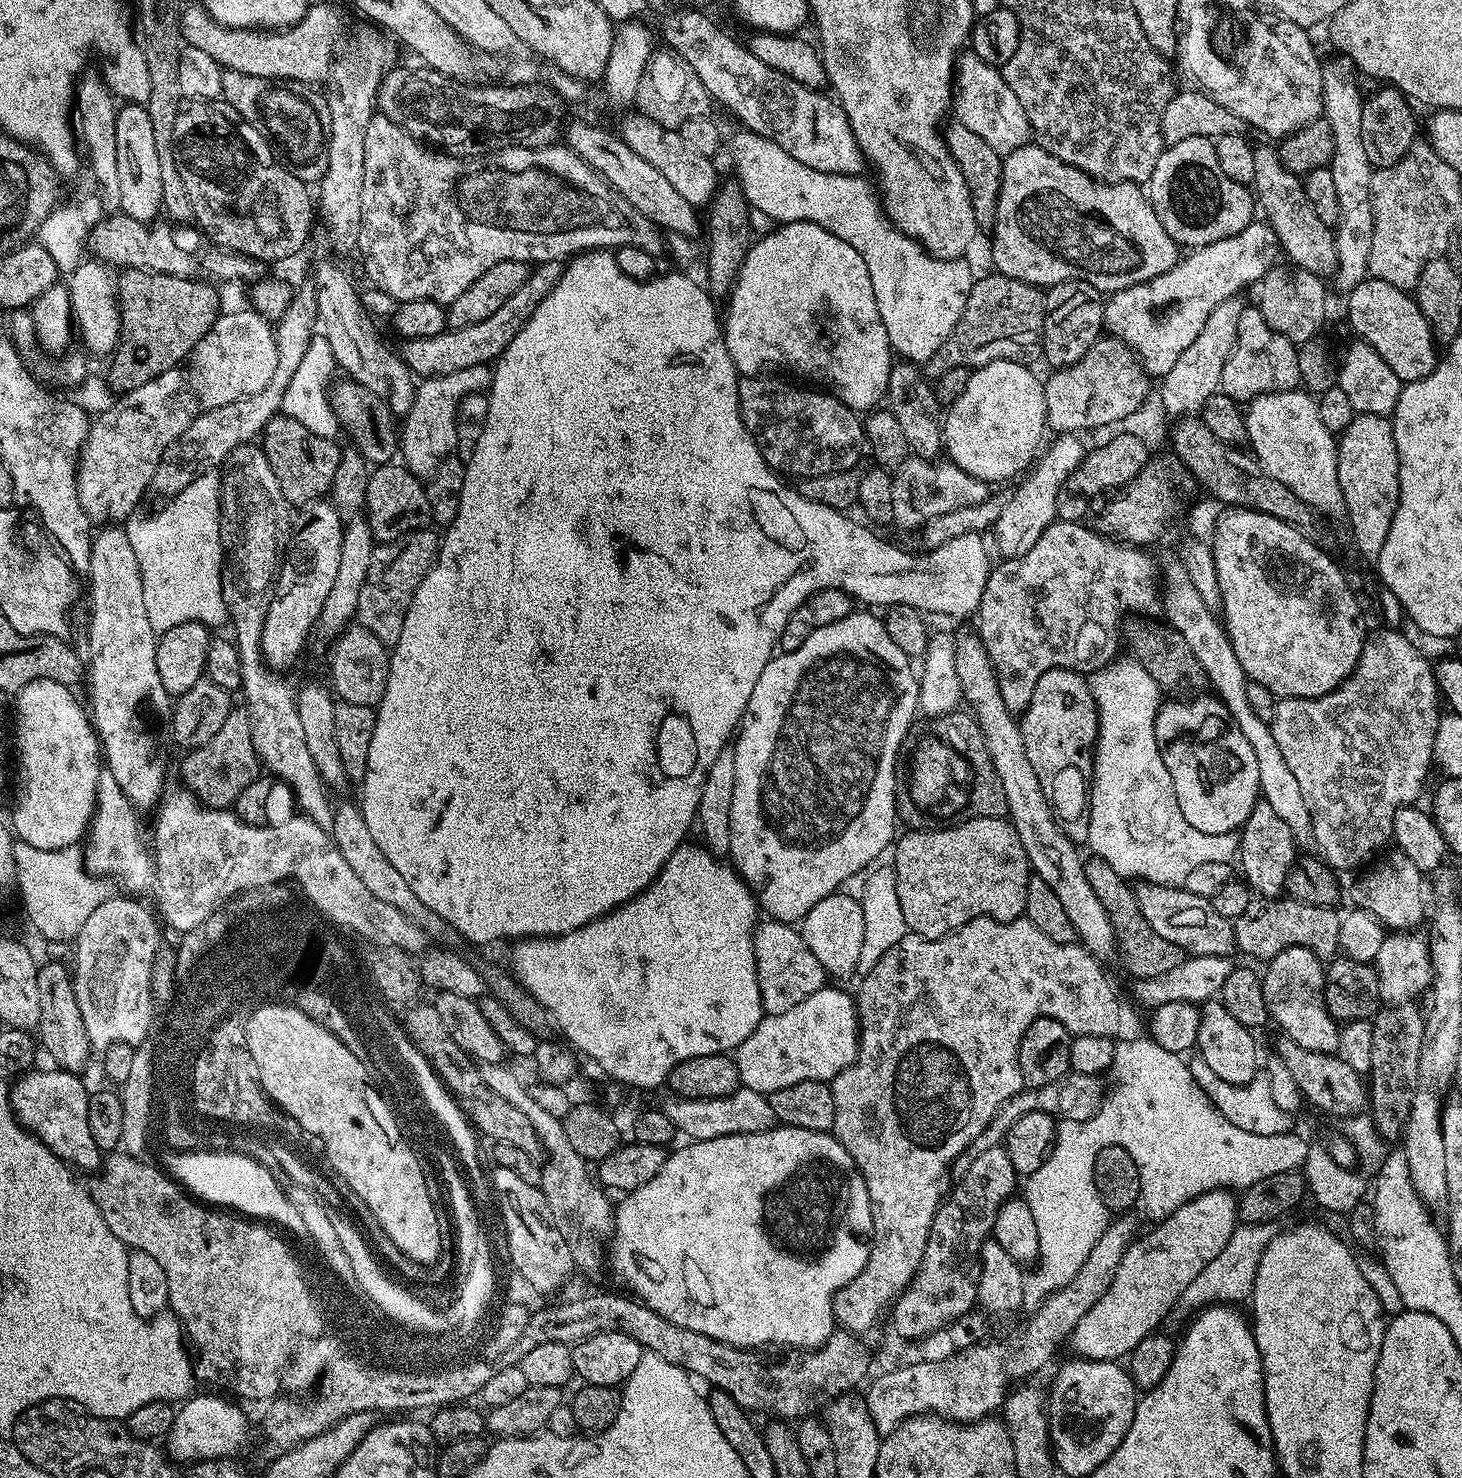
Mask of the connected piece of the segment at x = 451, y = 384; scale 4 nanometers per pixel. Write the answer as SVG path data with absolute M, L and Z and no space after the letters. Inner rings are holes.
M487 364L470 366L466 370L458 370L454 374L445 376L430 376L421 379L415 385L412 394L412 405L408 412L403 413L402 427L398 432L398 452L402 457L404 467L409 468L412 473L421 478L427 478L434 474L434 470L442 463L447 456L453 455L456 451L456 408L460 401L466 396L480 394L492 383L492 368Z

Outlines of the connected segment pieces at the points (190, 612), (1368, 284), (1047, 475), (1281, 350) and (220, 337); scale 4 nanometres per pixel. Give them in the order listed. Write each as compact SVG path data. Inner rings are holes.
M204 473L171 497L167 501L168 508L146 517L140 528L134 518L125 523L124 529L141 570L146 615L157 634L182 622L198 622L210 630L229 623L220 581L224 547L214 538L214 522L220 519L220 510L216 507L219 503L219 479Z
M1365 278L1357 288L1347 293L1348 324L1363 343L1374 346L1378 354L1398 374L1401 382L1421 380L1436 369L1438 341L1415 299L1405 289L1390 286L1390 282Z
M1060 434L1055 439L1052 445L1049 443L1039 453L1030 471L1015 485L1016 493L1012 497L1009 495L1004 501L1004 509L994 526L1001 557L1011 558L1026 554L1026 550L1030 550L1030 546L1034 546L1034 542L1042 538L1042 532L1057 519L1056 503L1060 489L1063 488L1066 478L1070 478L1072 471L1084 461L1086 447L1084 448L1080 441L1083 439L1079 435Z
M1246 306L1238 318L1236 345L1222 366L1219 391L1237 402L1247 402L1275 392L1290 392L1300 384L1298 348L1286 337L1270 330L1259 307Z
M248 306L241 312L221 311L202 342L194 346L191 364L190 392L195 399L196 396L200 399L201 409L226 406L230 402L244 400L250 394L258 394L258 390L266 390L278 366L273 325Z

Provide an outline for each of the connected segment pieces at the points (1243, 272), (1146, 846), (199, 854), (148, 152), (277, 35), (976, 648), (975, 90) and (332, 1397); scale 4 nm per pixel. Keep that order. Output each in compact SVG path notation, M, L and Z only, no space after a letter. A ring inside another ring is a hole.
M1267 222L1248 224L1246 230L1234 234L1234 238L1222 238L1222 242L1210 242L1201 248L1191 249L1190 254L1177 260L1176 265L1166 270L1166 274L1158 274L1158 278L1150 278L1141 284L1123 288L1121 292L1111 293L1104 306L1105 329L1136 353L1149 377L1162 378L1174 367L1174 362L1182 358L1182 350L1198 338L1202 326L1206 326L1206 318L1214 314L1218 305L1239 297L1240 291L1251 284L1252 287L1259 285L1260 279L1276 267L1281 256L1278 238Z
M1135 658L1127 659L1113 660L1091 673L1088 680L1098 710L1098 734L1092 757L1086 848L1095 859L1114 866L1120 876L1178 888L1202 862L1235 861L1240 837L1236 832L1202 834L1186 822L1154 734L1162 689Z
M101 771L96 791L96 808L82 844L84 867L97 878L121 884L125 893L144 898L148 888L156 899L155 911L173 931L191 928L212 912L216 900L228 892L240 892L232 882L232 864L242 850L248 850L250 830L228 808L205 808L189 788L169 787L155 809L156 825L152 828L152 864L140 834L138 811L114 782L112 774Z
M128 102L117 111L116 116L115 145L121 195L119 211L138 222L151 225L161 215L163 194L161 163L158 162L157 144L154 143L153 130L150 128L150 115L143 103Z
M196 2L181 11L180 28L183 43L187 47L210 54L210 58L214 58L214 62L218 62L227 71L277 82L301 80L304 84L312 84L329 75L334 53L345 35L344 20L339 10L332 4L316 3L309 7L307 14L296 24L279 30L257 30L227 28L204 9L203 3Z
M975 632L959 633L956 636L956 665L960 695L965 705L970 704L978 722L979 733L984 738L987 752L991 756L991 764L998 774L998 782L1002 782L1002 794L1006 794L1006 816L1011 820L1018 838L1022 842L1022 850L1026 850L1028 867L1062 902L1066 915L1076 931L1076 939L1080 947L1089 952L1096 961L1116 960L1116 939L1114 928L1102 902L1098 902L1098 894L1094 894L1090 882L1086 882L1084 866L1085 857L1080 857L1081 849L1062 830L1056 821L1056 815L1048 805L1046 794L1042 790L1042 782L1038 782L1038 774L1034 774L1034 766L1026 754L1024 736L1020 725L1015 720L1002 699L997 684L996 672L993 670L989 655L979 635Z
M971 50L965 51L958 60L958 75L954 80L954 116L959 124L966 126L966 130L974 130L974 134L978 134L982 142L988 143L994 151L1001 154L1018 150L1033 139L1032 123L1026 118L1026 110L1022 110L1022 102L1018 102L1018 94L1014 94L1010 86L1006 86L1003 71L982 62Z
M344 1360L344 1364L336 1364L332 1372L319 1377L320 1385L316 1388L316 1400L286 1400L273 1398L263 1405L260 1412L260 1432L264 1441L260 1444L260 1456L264 1462L277 1460L284 1452L305 1444L310 1438L322 1434L326 1429L333 1428L338 1421L350 1414L359 1412L396 1412L392 1414L412 1414L415 1408L435 1410L445 1404L456 1404L471 1401L479 1393L480 1388L492 1375L484 1364L472 1364L472 1368L456 1368L456 1372L448 1372L448 1376L396 1376L396 1372L372 1372L372 1368L360 1368L360 1364L352 1364L352 1360Z

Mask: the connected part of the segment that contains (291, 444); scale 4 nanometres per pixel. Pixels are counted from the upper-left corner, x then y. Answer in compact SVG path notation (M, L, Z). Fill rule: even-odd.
M283 414L272 416L270 422L266 422L262 433L266 462L270 462L270 470L274 470L278 486L282 486L282 498L286 498L293 509L299 510L328 496L342 451L341 445L336 444L335 439L312 434L300 422Z

